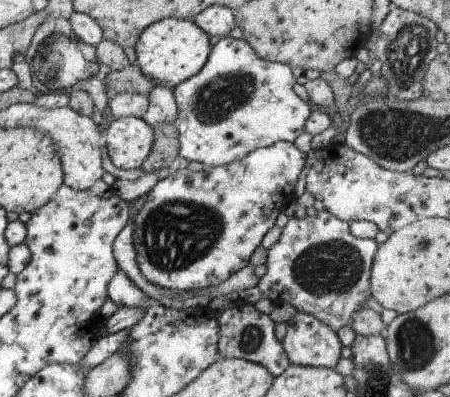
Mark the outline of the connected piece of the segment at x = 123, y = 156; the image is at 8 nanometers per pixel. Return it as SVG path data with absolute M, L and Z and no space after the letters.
M121 117L106 130L106 148L118 169L138 169L153 148L154 128L142 118Z

